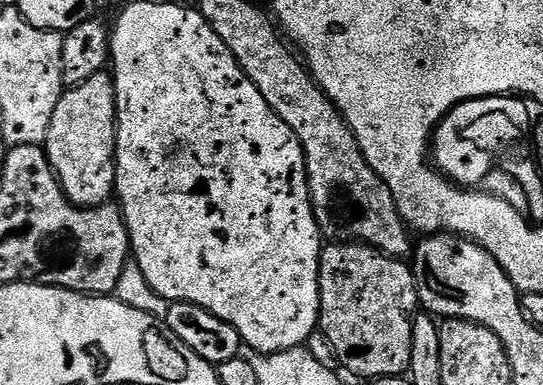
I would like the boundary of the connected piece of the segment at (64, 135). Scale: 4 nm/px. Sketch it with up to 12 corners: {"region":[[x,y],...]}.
{"region":[[111,73],[69,86],[43,144],[75,206],[116,192]]}

